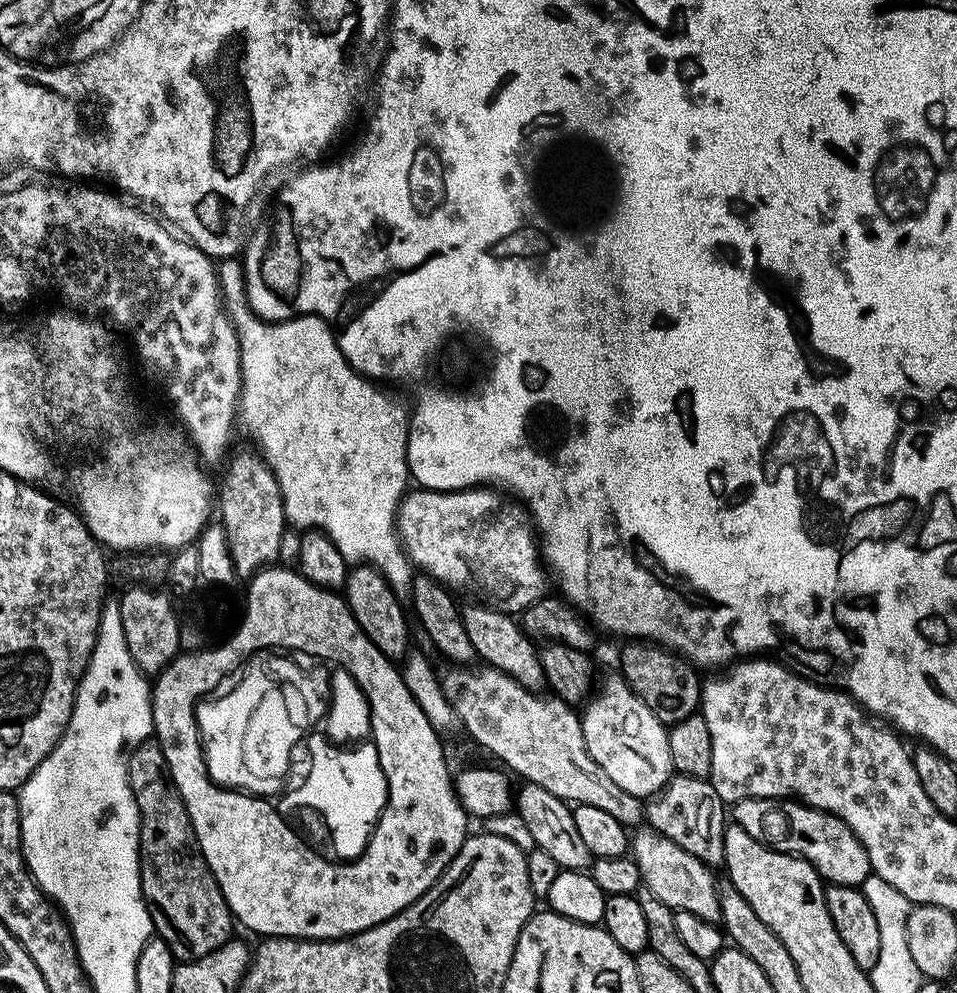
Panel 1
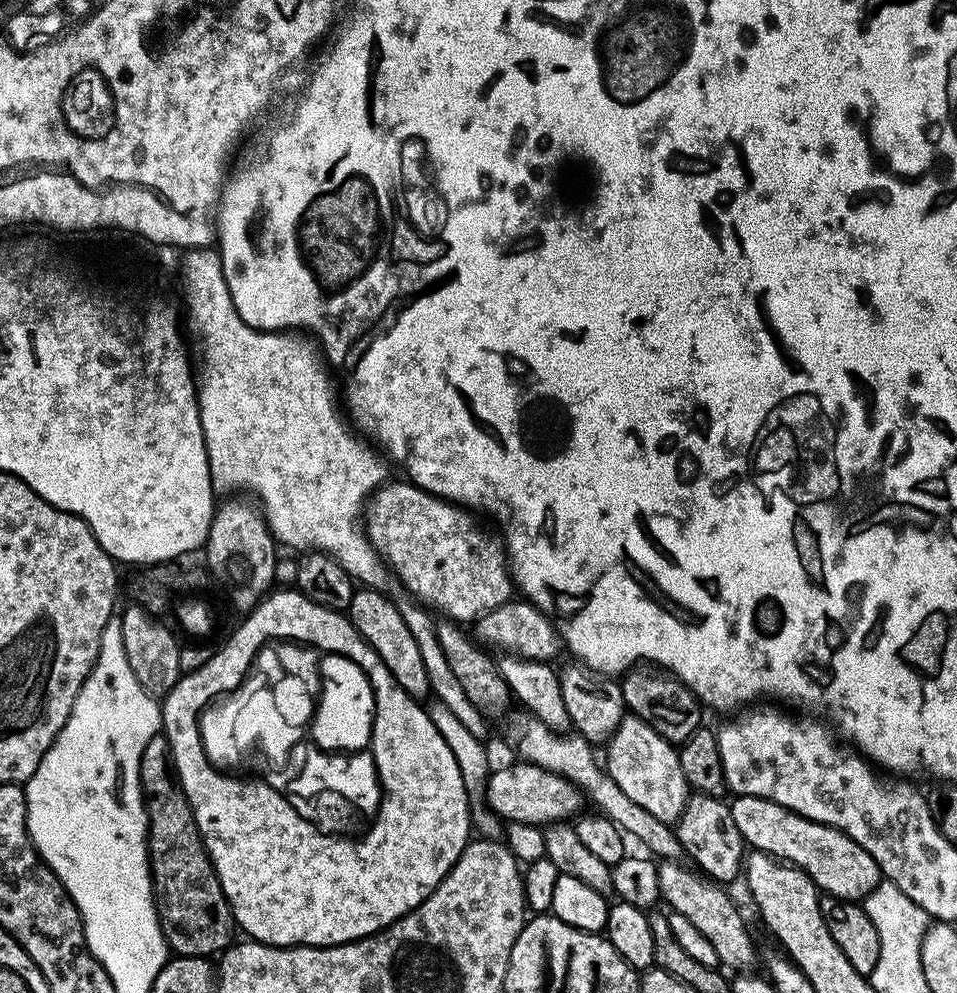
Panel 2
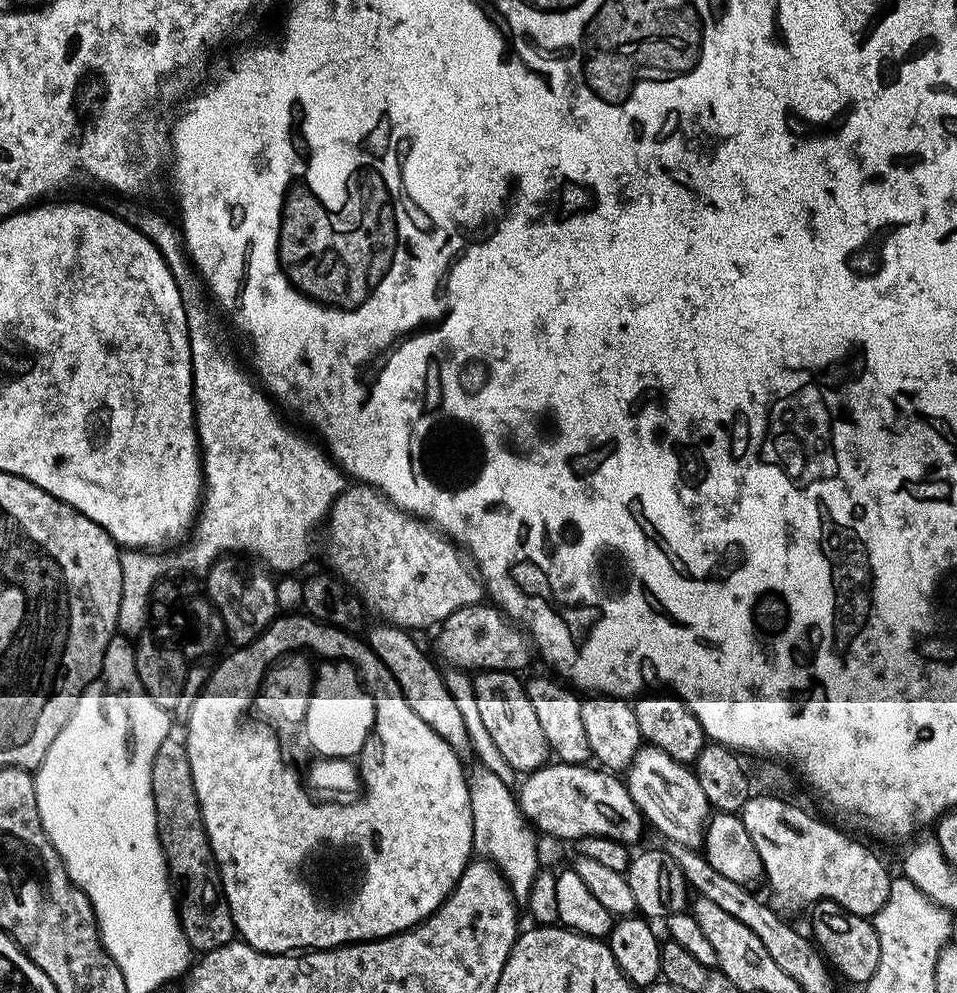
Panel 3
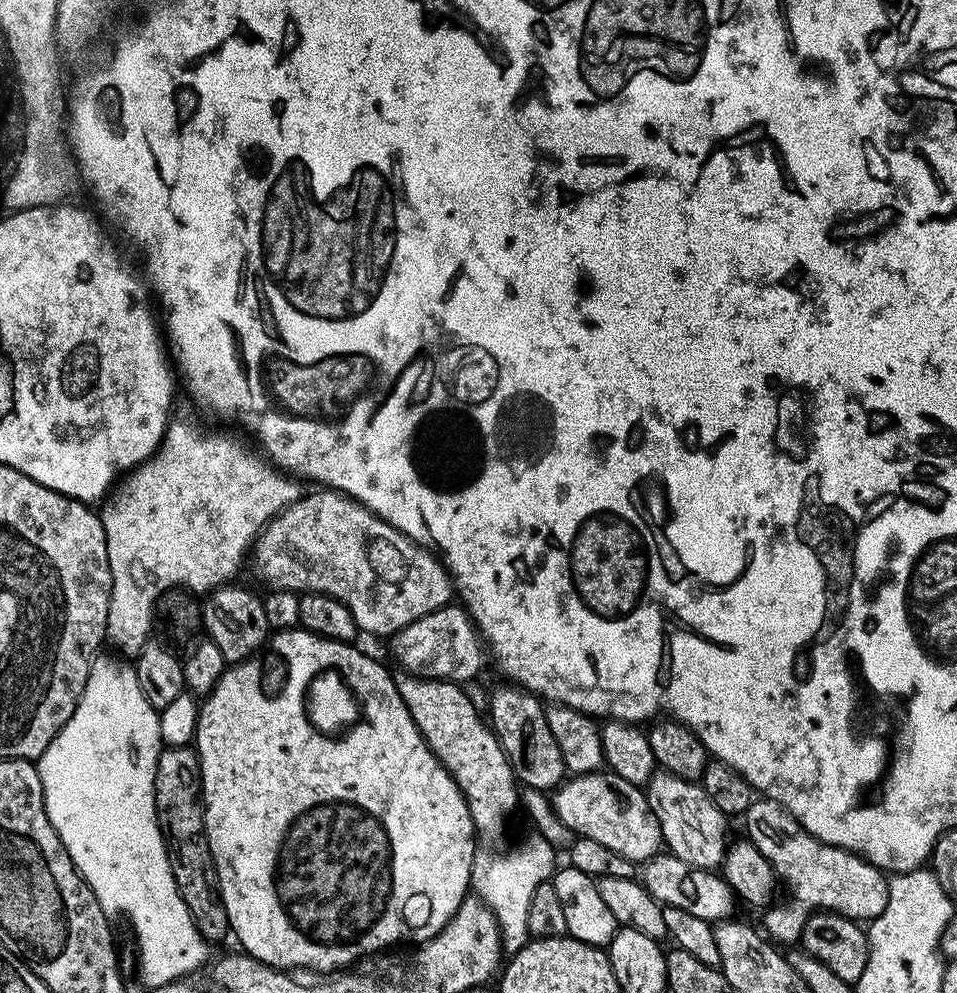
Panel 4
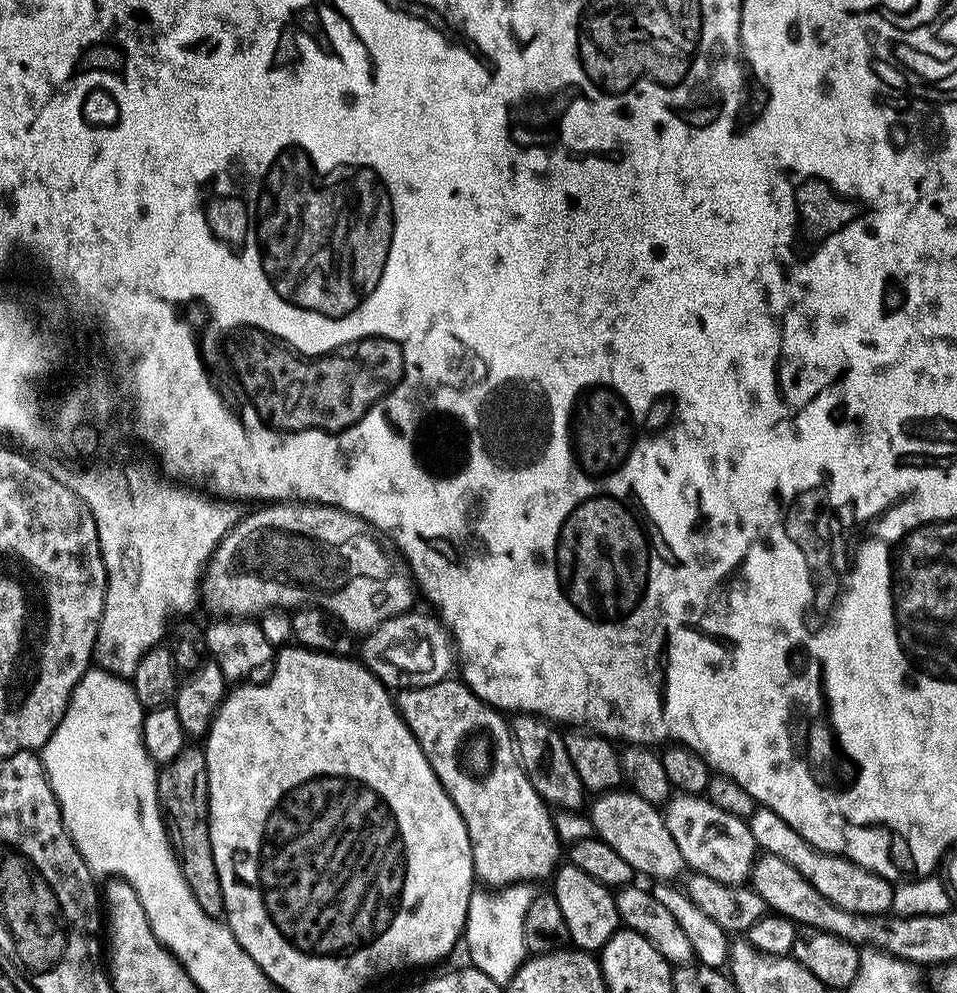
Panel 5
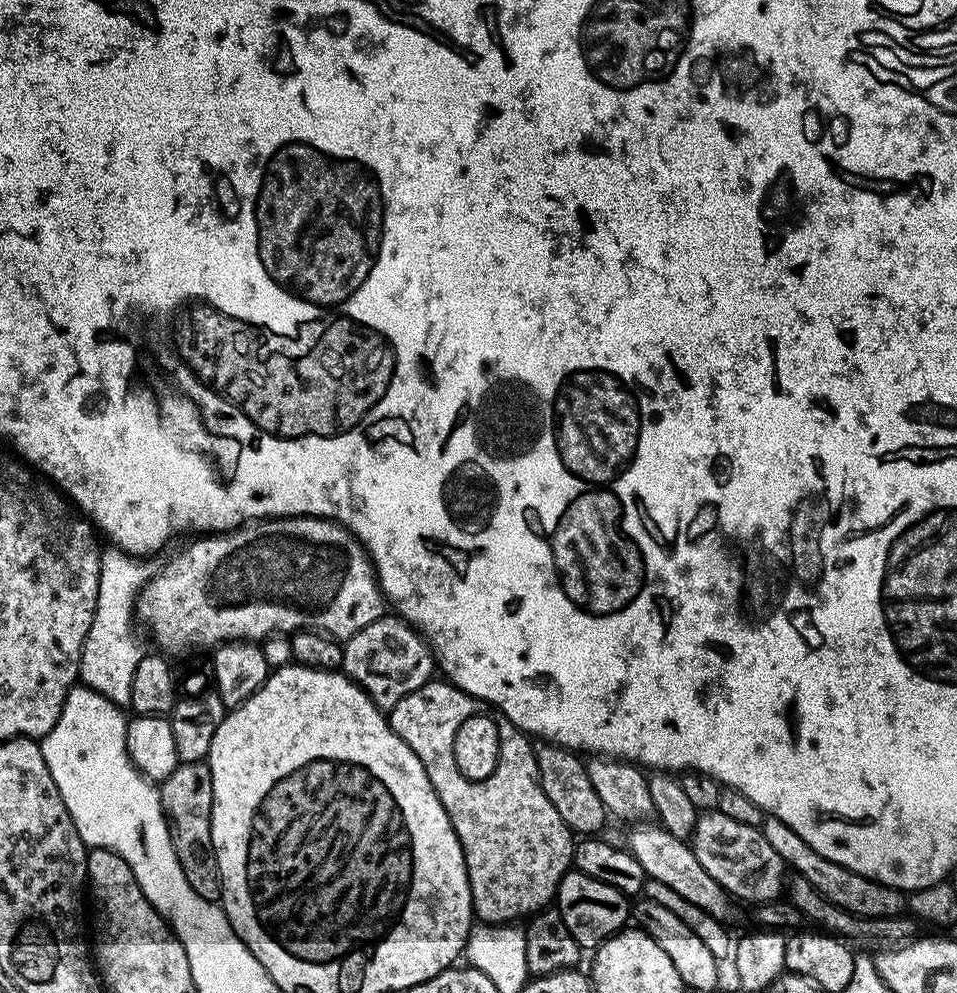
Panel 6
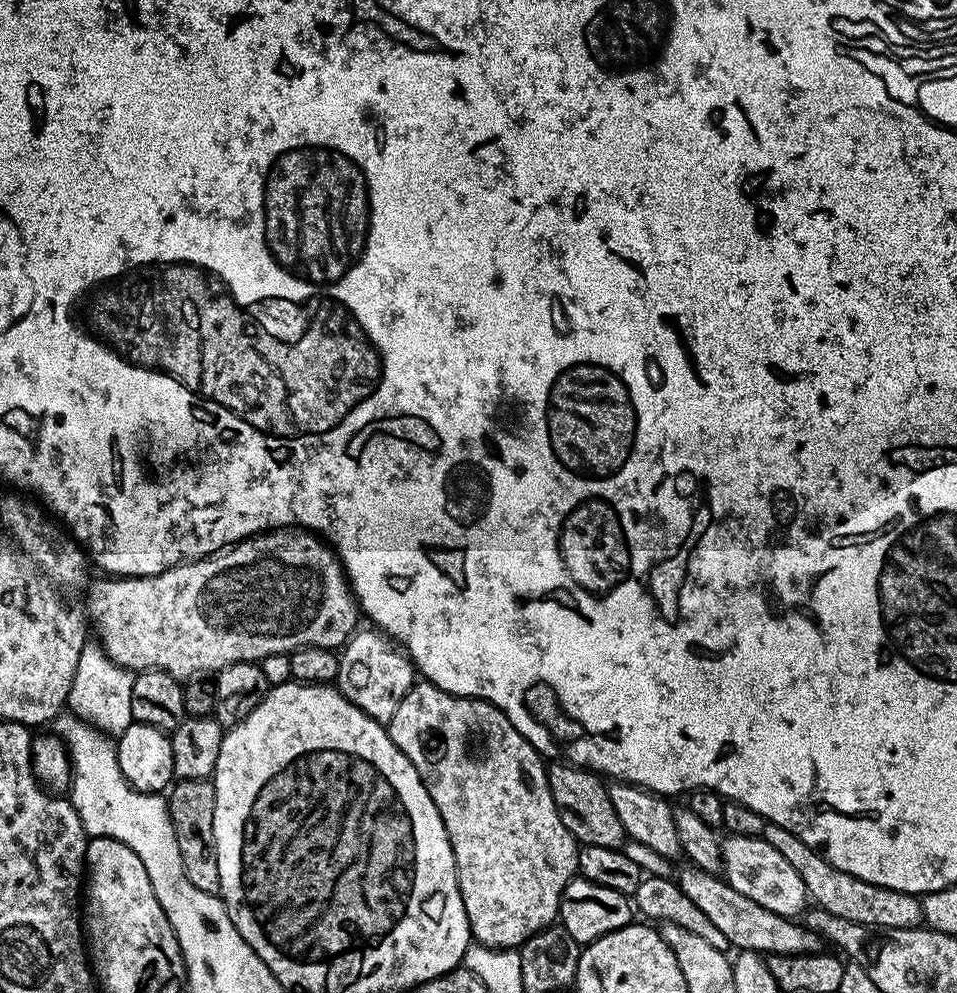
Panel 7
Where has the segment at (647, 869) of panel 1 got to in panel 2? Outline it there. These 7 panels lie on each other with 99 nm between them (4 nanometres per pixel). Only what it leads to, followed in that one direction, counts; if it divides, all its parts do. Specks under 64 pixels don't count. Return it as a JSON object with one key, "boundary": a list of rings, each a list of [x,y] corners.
{"boundary":[[[664,862],[659,865],[660,895],[663,903],[668,903],[667,907],[671,911],[683,914],[701,934],[706,934],[710,946],[714,946],[714,951],[717,952],[720,963],[725,969],[751,969],[748,967],[755,960],[757,963],[758,952],[756,956],[755,950],[752,949],[752,940],[744,929],[743,914],[736,909],[735,902],[724,893],[727,891],[717,881],[691,867],[683,868],[682,865],[680,862]]]}

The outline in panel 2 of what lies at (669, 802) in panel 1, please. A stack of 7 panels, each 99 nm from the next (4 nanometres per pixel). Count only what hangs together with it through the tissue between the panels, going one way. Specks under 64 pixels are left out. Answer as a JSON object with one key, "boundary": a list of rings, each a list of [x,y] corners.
{"boundary":[[[699,794],[689,795],[688,805],[674,825],[676,837],[680,839],[680,845],[684,847],[684,856],[692,859],[691,863],[703,875],[719,882],[721,885],[728,886],[731,880],[741,879],[742,869],[746,864],[746,845],[738,826],[734,826],[732,809],[727,803],[723,804],[723,799],[715,796],[701,796]]]}

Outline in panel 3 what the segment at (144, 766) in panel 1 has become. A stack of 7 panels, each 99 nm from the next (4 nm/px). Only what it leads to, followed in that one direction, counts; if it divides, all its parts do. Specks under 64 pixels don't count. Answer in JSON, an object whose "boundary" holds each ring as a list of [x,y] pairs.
{"boundary":[[[169,734],[162,746],[158,746],[150,782],[154,794],[156,829],[164,851],[164,862],[168,867],[168,878],[182,930],[189,946],[197,953],[218,950],[218,946],[226,946],[233,940],[237,930],[228,900],[224,897],[220,868],[216,865],[210,838],[206,834],[198,794],[194,790],[188,749],[183,739],[175,740],[175,735]]]}

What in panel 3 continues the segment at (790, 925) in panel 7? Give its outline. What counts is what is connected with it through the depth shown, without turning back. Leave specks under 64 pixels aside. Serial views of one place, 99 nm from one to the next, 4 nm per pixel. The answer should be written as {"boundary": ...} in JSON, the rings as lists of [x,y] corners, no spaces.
{"boundary":[[[549,762],[523,777],[518,799],[529,824],[543,835],[565,842],[575,842],[583,836],[601,836],[632,846],[646,829],[645,818],[634,798],[630,798],[627,783],[619,775],[592,766]]]}

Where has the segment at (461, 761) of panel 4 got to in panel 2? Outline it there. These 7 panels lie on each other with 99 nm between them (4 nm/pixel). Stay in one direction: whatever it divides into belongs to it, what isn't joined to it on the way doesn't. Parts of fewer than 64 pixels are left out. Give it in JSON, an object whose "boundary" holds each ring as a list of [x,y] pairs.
{"boundary":[[[361,587],[353,591],[352,601],[346,610],[346,615],[351,620],[358,634],[375,650],[378,658],[386,662],[386,670],[394,674],[398,686],[406,690],[411,696],[424,698],[429,695],[428,675],[426,666],[422,666],[422,653],[418,650],[418,642],[410,634],[406,622],[402,622],[402,614],[394,606],[394,602],[373,588]]]}

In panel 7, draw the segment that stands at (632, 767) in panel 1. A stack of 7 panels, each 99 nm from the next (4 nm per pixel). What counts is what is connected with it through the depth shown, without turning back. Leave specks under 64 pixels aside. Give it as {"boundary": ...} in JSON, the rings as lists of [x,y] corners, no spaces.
{"boundary":[[[729,835],[727,839],[720,846],[724,859],[722,876],[730,886],[734,886],[734,890],[738,890],[738,894],[746,894],[746,898],[758,902],[758,906],[766,906],[766,910],[774,910],[774,914],[793,918],[799,917],[809,907],[808,888],[798,870],[794,870],[794,866],[790,866],[774,846],[770,846],[770,842],[758,836]]]}

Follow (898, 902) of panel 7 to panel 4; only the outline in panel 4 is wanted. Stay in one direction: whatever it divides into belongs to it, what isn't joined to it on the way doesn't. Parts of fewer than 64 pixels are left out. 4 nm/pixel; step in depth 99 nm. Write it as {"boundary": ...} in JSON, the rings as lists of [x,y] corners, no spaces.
{"boundary":[[[767,798],[753,799],[750,810],[742,817],[742,823],[748,827],[747,839],[751,840],[754,846],[758,846],[758,850],[776,871],[777,877],[783,883],[784,880],[788,883],[788,888],[798,903],[809,904],[809,909],[812,910],[831,910],[857,922],[874,921],[878,914],[882,914],[882,910],[886,910],[889,877],[863,856],[848,852],[845,848],[835,848],[811,836],[780,804]]]}

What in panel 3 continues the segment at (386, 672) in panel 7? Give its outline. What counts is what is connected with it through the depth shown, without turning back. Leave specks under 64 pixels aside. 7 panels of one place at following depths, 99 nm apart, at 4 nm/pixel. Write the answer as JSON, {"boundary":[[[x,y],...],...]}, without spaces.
{"boundary":[[[487,603],[471,604],[454,610],[454,614],[450,614],[450,618],[439,625],[436,648],[448,666],[456,670],[520,672],[530,658],[528,646],[523,636],[507,622],[505,613]]]}

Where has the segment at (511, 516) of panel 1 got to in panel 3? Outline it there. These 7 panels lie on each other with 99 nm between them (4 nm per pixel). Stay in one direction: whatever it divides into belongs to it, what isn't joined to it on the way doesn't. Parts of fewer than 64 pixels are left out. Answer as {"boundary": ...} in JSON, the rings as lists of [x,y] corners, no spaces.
{"boundary":[[[345,487],[344,493],[334,501],[328,511],[327,528],[328,564],[333,568],[329,569],[355,593],[359,603],[361,600],[381,621],[394,624],[398,628],[417,630],[416,628],[428,628],[431,624],[439,626],[446,618],[450,618],[450,614],[454,614],[454,610],[481,603],[481,581],[466,563],[461,549],[443,532],[433,528],[420,517],[403,512],[401,508],[384,499],[374,488]]]}

